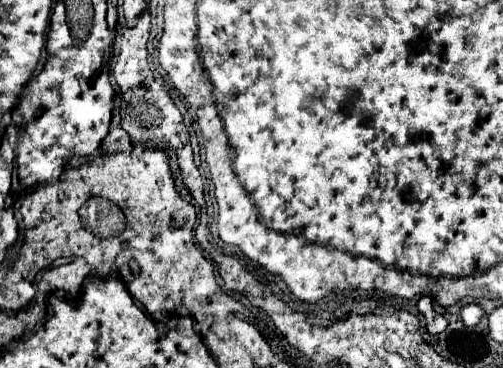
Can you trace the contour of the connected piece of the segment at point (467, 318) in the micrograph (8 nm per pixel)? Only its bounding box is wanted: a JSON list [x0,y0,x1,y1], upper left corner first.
[461,303,485,327]

